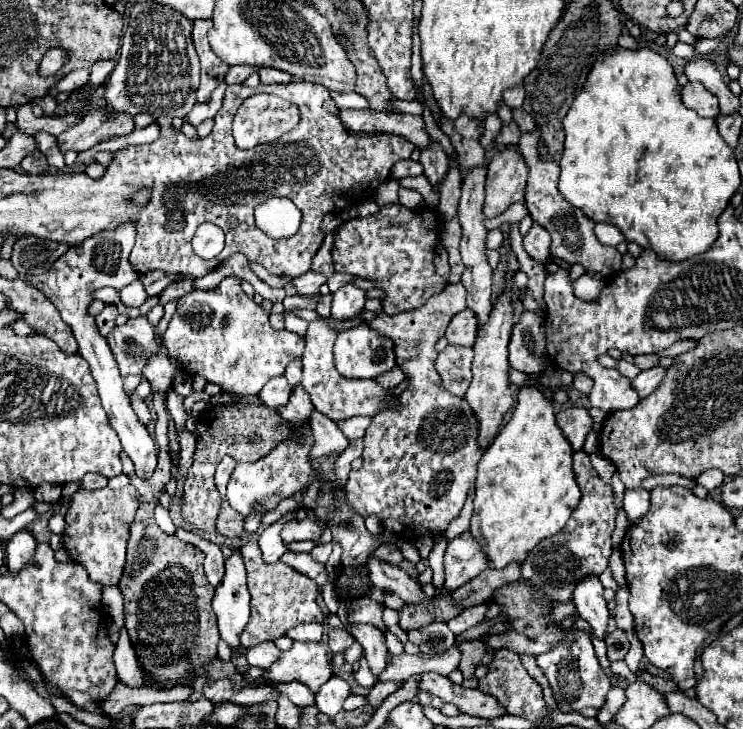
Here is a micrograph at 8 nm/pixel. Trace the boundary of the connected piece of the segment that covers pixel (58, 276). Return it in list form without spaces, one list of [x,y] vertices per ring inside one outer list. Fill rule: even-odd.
[[[118,227],[114,231],[100,231],[100,233],[92,235],[90,239],[82,241],[78,247],[70,247],[66,251],[66,255],[62,255],[62,259],[58,259],[58,263],[54,263],[54,267],[50,271],[32,277],[30,285],[36,287],[38,291],[42,291],[56,305],[62,319],[70,325],[70,329],[78,341],[78,347],[80,347],[78,353],[90,363],[90,371],[98,385],[102,407],[106,409],[110,423],[122,441],[124,451],[132,459],[132,463],[136,467],[136,475],[140,479],[150,479],[156,469],[156,443],[148,435],[146,427],[140,423],[136,413],[132,411],[130,399],[122,389],[122,377],[114,363],[114,355],[112,355],[106,339],[102,339],[98,335],[98,329],[94,327],[92,317],[88,315],[90,299],[96,289],[100,289],[100,287],[122,289],[138,279],[138,273],[132,269],[132,265],[128,261],[132,247],[134,247],[132,229]]]

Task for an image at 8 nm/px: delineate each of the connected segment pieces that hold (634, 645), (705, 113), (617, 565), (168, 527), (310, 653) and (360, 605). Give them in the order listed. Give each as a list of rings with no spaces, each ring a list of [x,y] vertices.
[[[634,630],[630,631],[630,633],[626,633],[626,636],[628,637],[630,648],[624,660],[629,669],[635,673],[641,670],[641,661],[644,657],[642,644],[638,641],[638,637]]]
[[[686,83],[682,87],[682,101],[700,117],[714,117],[720,111],[718,99],[702,83]]]
[[[616,549],[612,551],[612,557],[610,557],[610,565],[608,565],[614,573],[614,579],[618,585],[624,585],[626,581],[626,573],[624,573],[624,563],[622,563],[622,553]]]
[[[158,504],[155,512],[154,512],[154,517],[156,520],[156,523],[158,524],[158,526],[160,527],[161,530],[163,530],[164,532],[172,535],[175,533],[175,525],[172,522],[168,511],[166,509],[164,509],[161,504]]]
[[[294,641],[290,651],[284,651],[266,671],[266,679],[276,683],[300,681],[312,691],[318,691],[318,687],[330,677],[332,667],[328,663],[328,651],[322,641]]]
[[[370,597],[354,599],[348,611],[348,623],[374,623],[376,627],[382,627],[382,631],[386,631],[386,625],[382,623],[382,609],[382,603]]]

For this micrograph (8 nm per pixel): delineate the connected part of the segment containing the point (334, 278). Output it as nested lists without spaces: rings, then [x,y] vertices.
[[[334,273],[326,281],[331,293],[335,293],[337,289],[347,284],[354,278],[353,275],[347,273]]]

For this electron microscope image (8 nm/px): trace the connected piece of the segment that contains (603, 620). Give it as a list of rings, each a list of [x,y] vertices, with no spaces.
[[[586,575],[578,585],[574,587],[574,603],[578,607],[578,613],[582,619],[586,619],[596,637],[604,637],[606,625],[608,625],[608,607],[604,601],[604,587],[598,579],[598,575]]]

